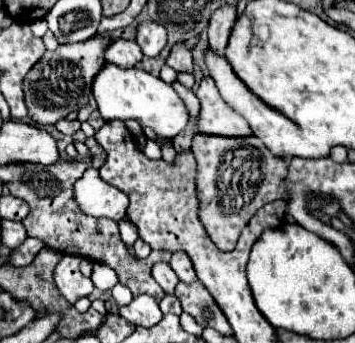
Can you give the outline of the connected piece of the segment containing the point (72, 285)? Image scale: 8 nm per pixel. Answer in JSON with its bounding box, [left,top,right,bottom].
[54,254,94,304]

